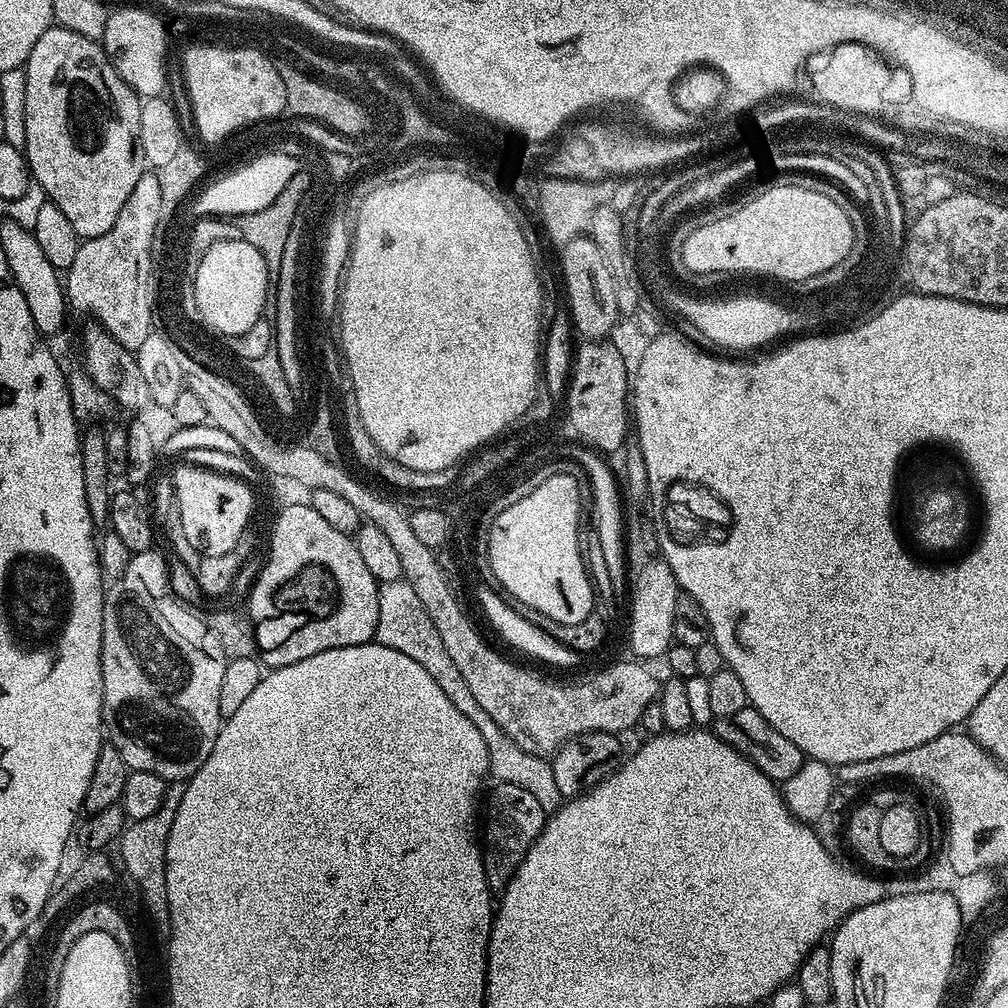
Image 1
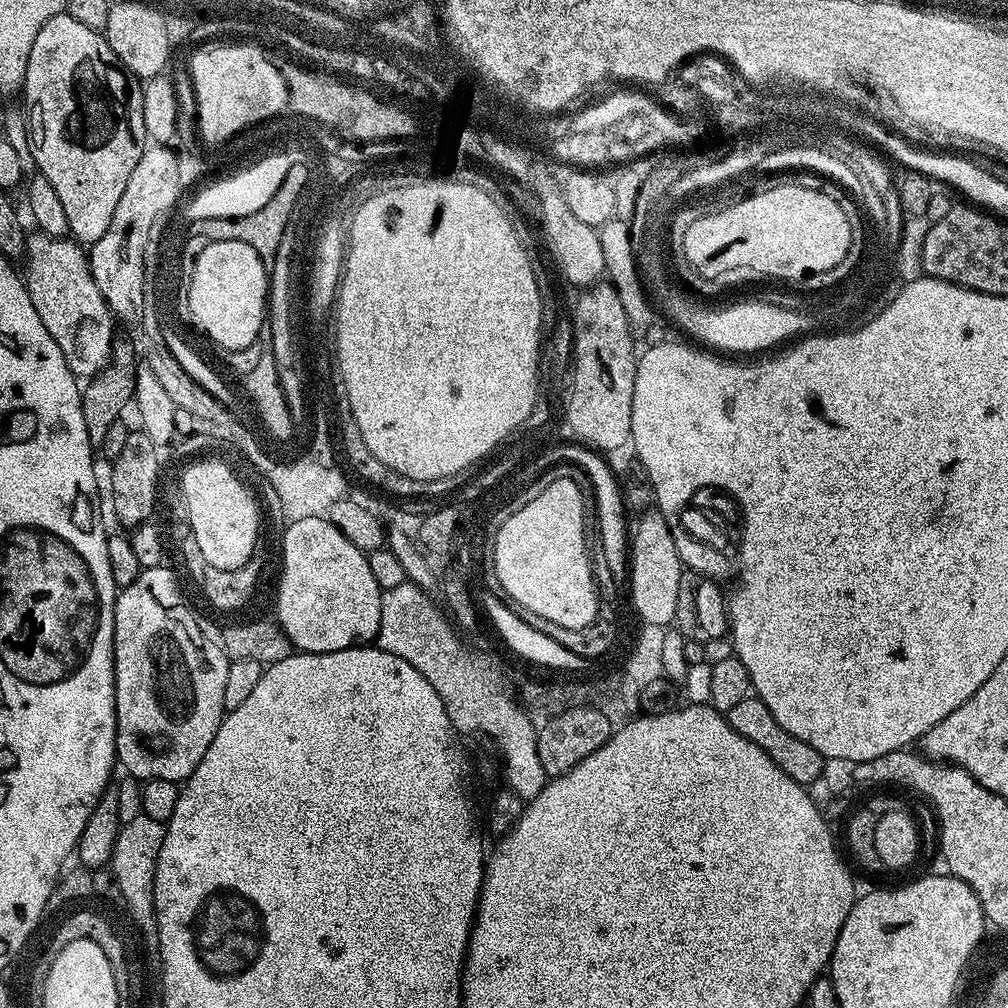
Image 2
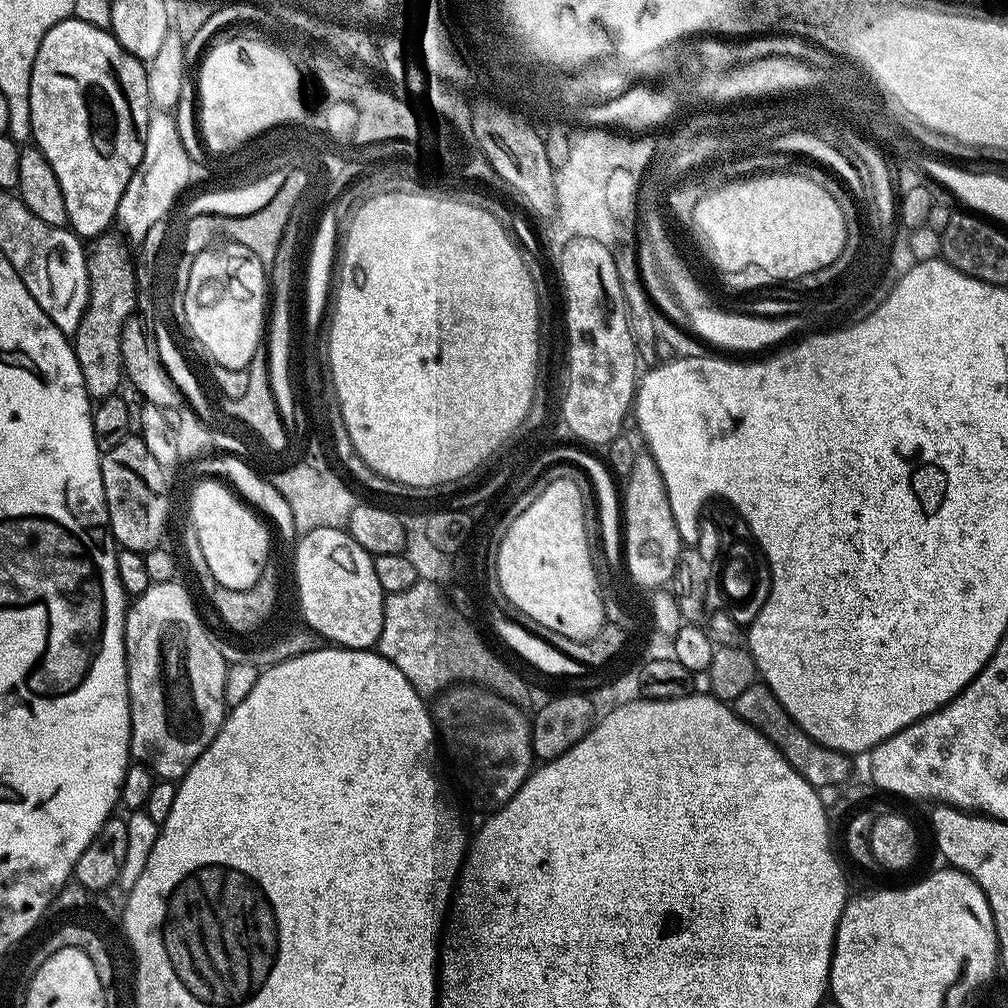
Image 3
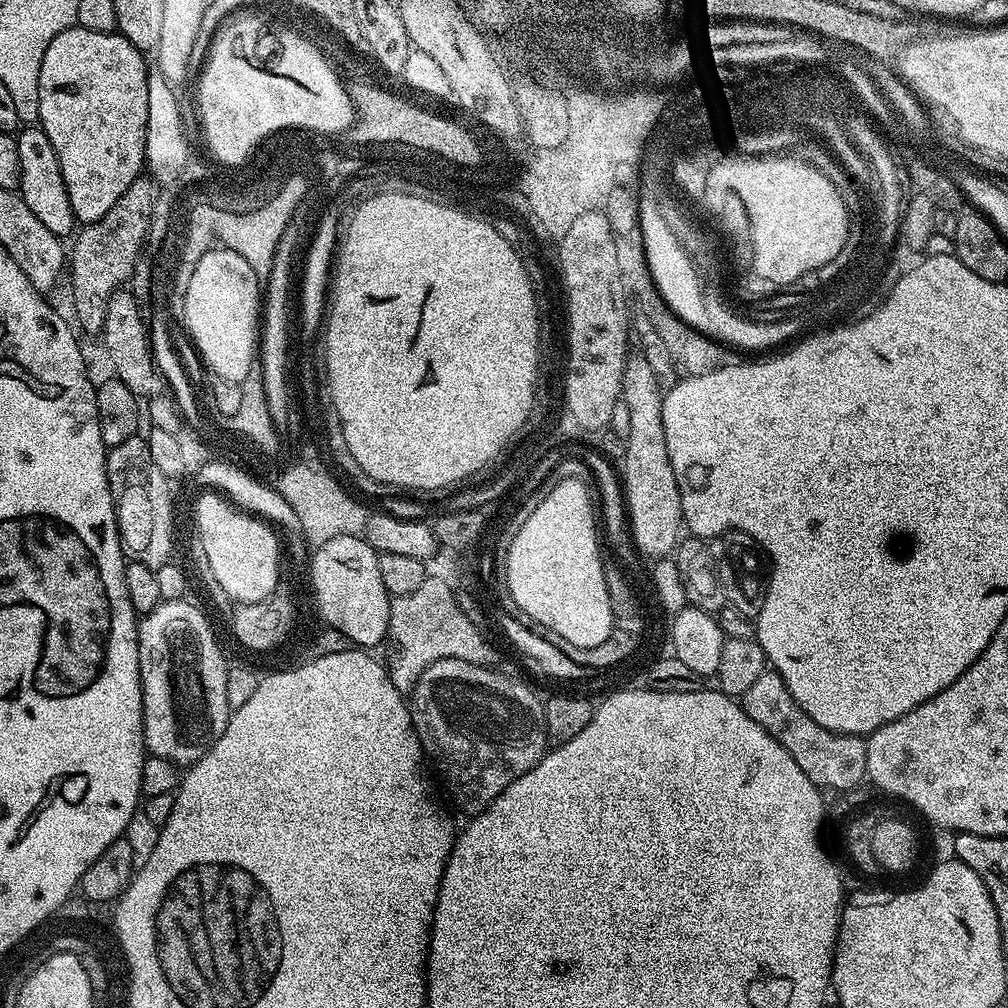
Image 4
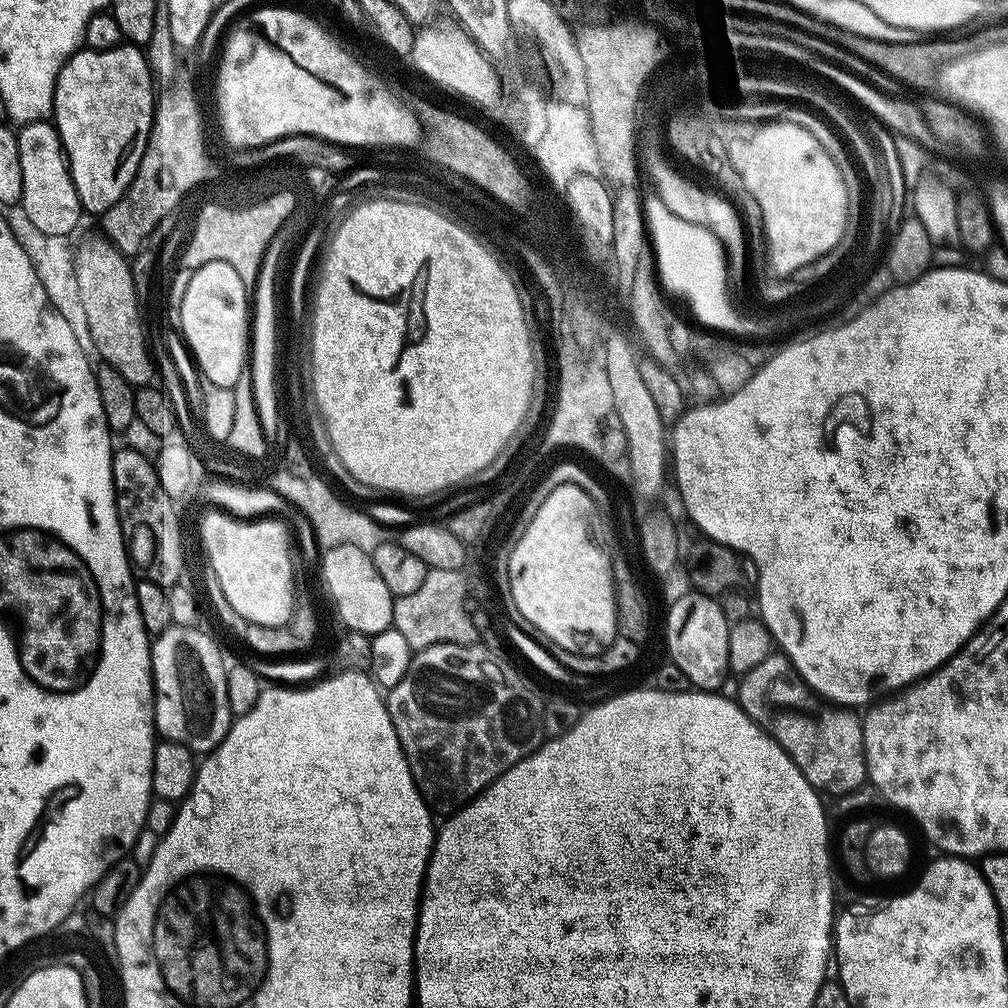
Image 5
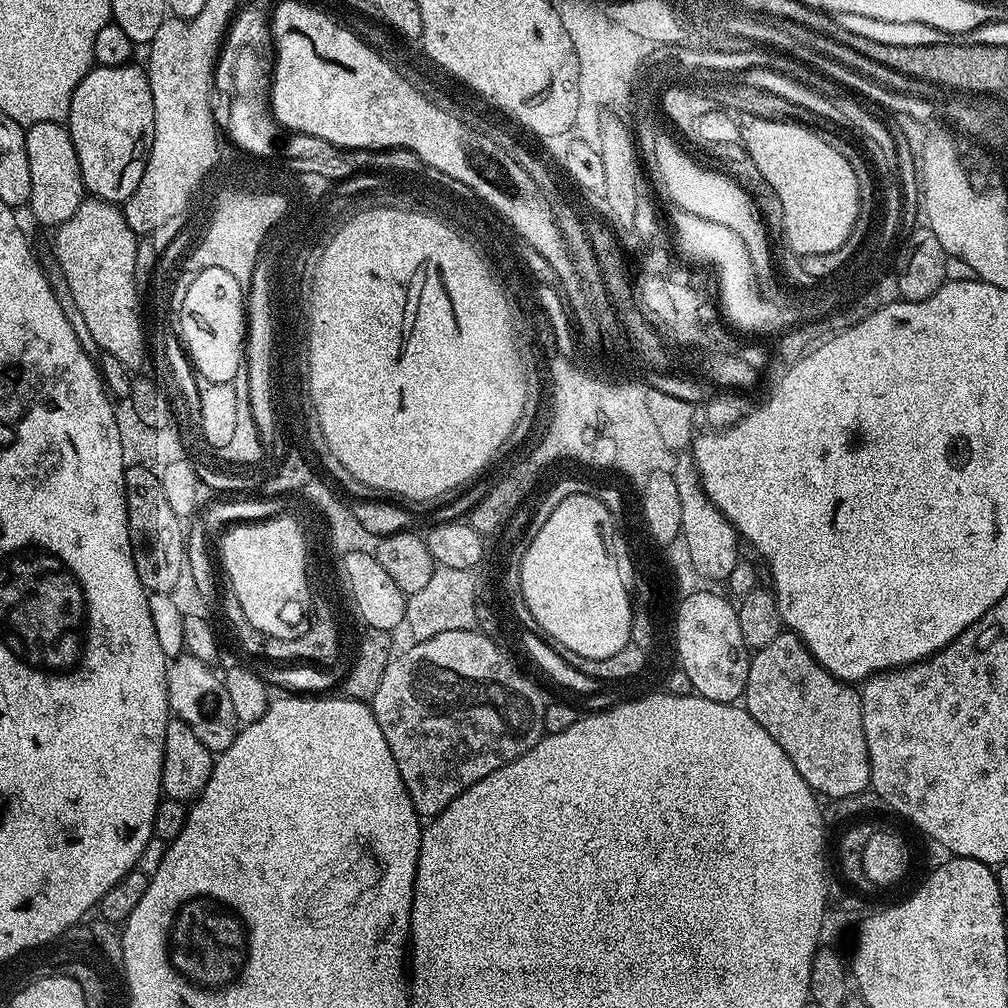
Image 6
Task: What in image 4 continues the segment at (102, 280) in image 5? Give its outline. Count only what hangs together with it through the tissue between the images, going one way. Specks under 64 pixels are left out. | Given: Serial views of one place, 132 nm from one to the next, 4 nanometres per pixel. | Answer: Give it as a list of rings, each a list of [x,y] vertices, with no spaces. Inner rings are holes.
[[[131,291],[115,292],[110,298],[106,310],[102,347],[110,352],[111,361],[115,363],[115,379],[121,380],[126,386],[130,386],[130,390],[135,396],[151,398],[163,393],[166,385],[153,356],[145,313],[143,311],[140,313],[140,309],[142,310],[141,305]]]

